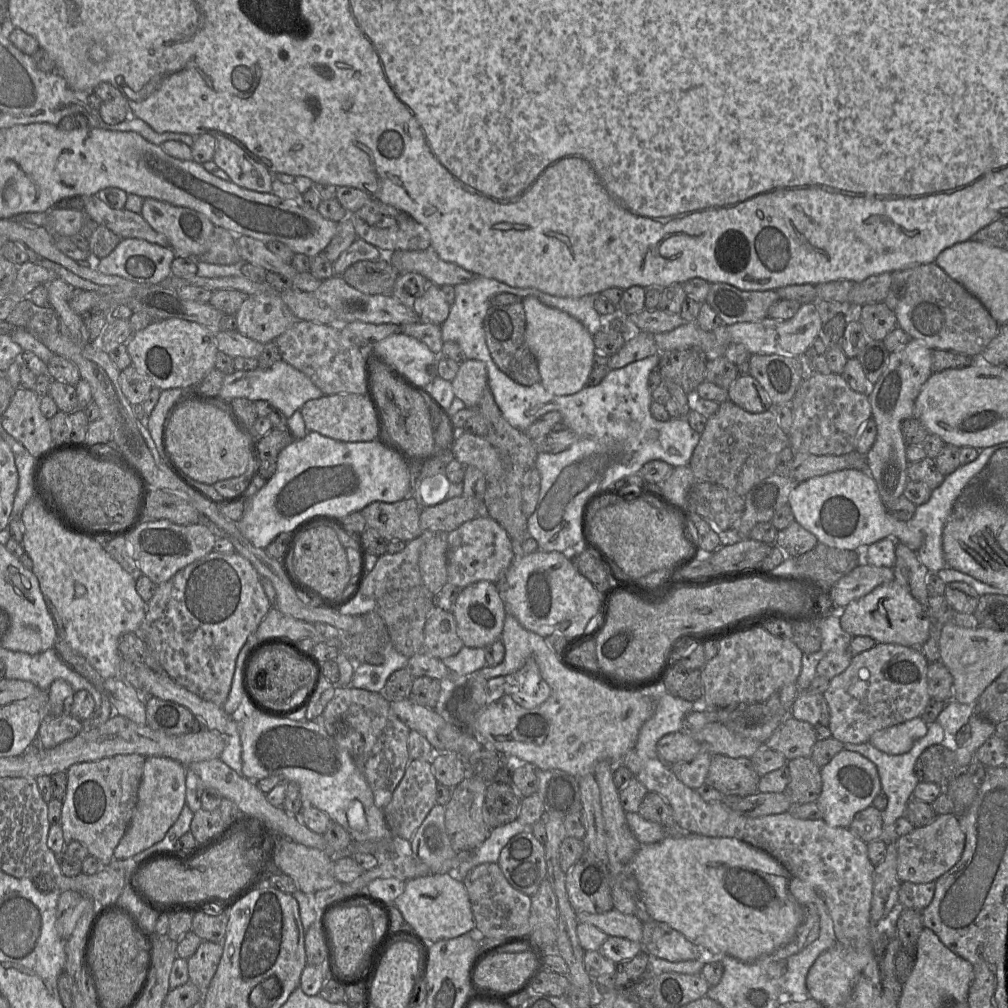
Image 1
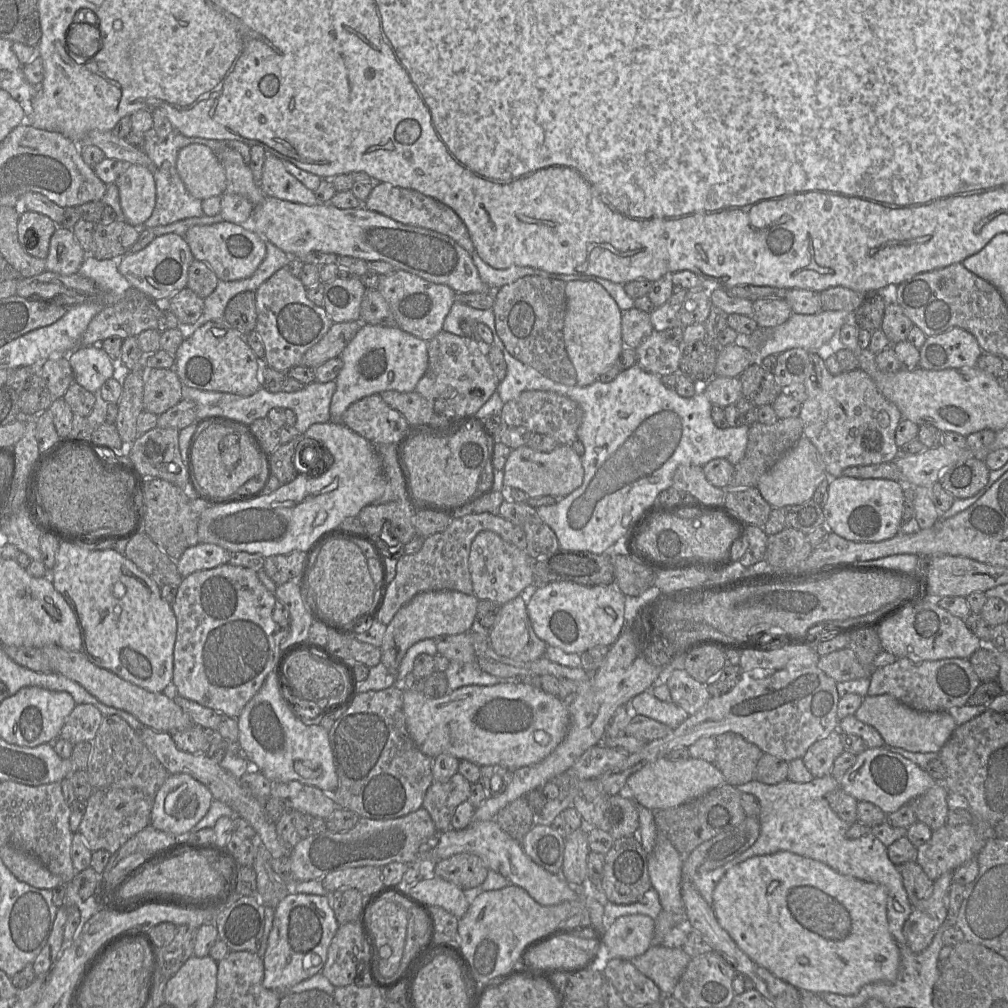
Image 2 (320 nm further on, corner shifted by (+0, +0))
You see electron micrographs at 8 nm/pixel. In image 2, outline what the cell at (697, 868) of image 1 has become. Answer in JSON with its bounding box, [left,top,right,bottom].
[711,851,900,996]

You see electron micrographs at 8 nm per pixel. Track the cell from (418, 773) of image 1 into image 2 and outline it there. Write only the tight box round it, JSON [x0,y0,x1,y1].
[422,773,471,832]

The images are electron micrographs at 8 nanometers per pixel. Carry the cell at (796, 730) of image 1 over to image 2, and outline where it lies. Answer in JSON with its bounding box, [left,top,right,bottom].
[802,730,844,778]

